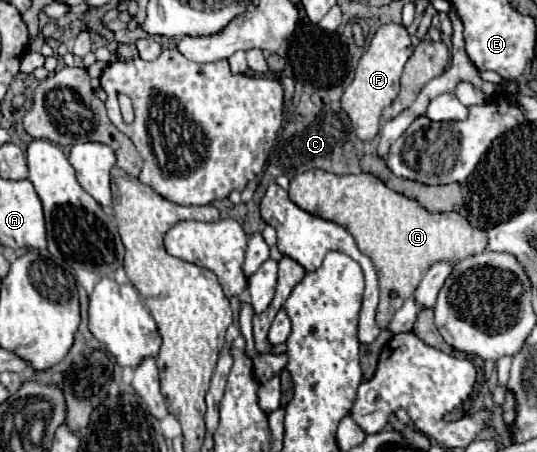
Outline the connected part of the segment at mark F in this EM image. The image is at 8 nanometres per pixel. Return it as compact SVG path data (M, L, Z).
M381 24L375 36L369 42L367 52L361 56L359 66L355 70L355 80L341 96L341 106L349 114L351 122L355 124L355 134L361 140L373 140L381 130L381 114L383 108L393 104L399 94L399 78L403 72L405 62L411 58L413 46L409 32L403 24Z

